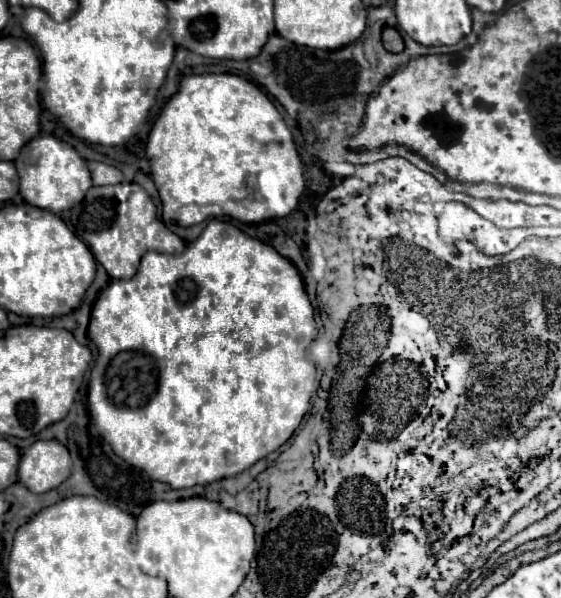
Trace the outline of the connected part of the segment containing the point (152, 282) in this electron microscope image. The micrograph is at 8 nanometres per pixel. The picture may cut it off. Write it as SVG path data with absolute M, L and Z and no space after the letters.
M209 221L205 231L187 245L179 255L165 255L147 251L141 257L141 265L131 279L111 281L97 297L93 305L89 329L89 339L97 345L97 361L91 371L89 381L89 415L99 435L111 445L115 455L119 455L131 467L147 473L151 479L169 483L173 489L207 485L225 477L235 477L237 473L247 471L255 461L277 451L299 427L303 415L310 411L312 394L318 389L320 380L317 377L315 363L307 357L307 347L317 335L313 307L303 289L303 279L297 269L281 257L273 247L251 239L231 223Z

